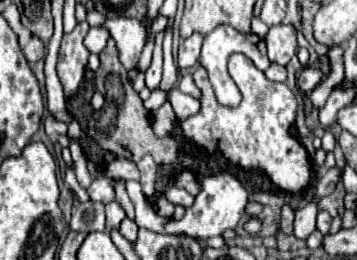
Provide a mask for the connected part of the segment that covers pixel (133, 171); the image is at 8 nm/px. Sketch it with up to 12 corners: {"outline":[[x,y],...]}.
{"outline":[[116,158],[108,164],[110,178],[138,180],[140,172],[128,158]]}

